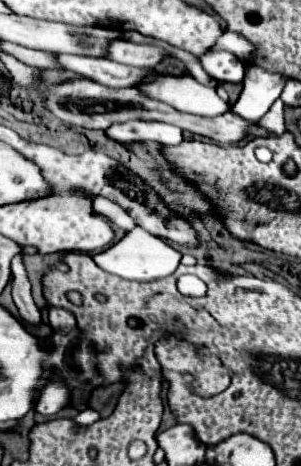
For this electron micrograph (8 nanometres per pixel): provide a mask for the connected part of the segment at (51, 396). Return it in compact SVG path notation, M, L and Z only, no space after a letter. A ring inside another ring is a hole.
M54 379L42 390L42 397L38 399L35 408L42 415L54 415L66 405L68 405L68 389L64 383L60 383L60 379Z

